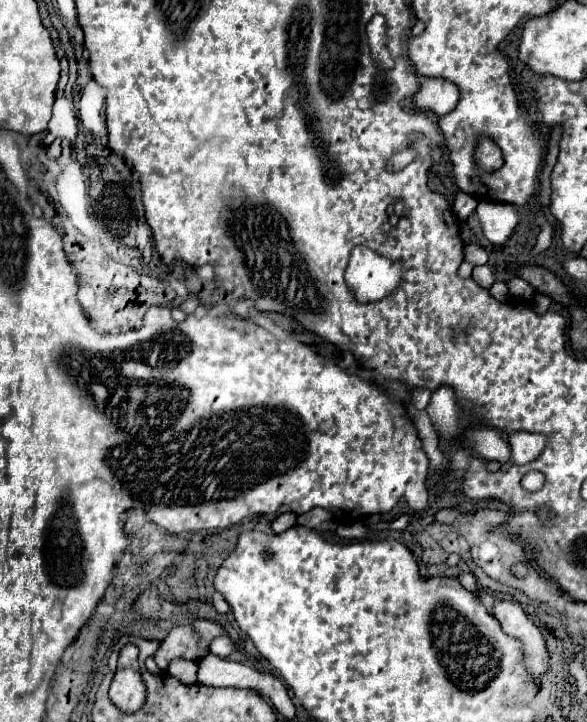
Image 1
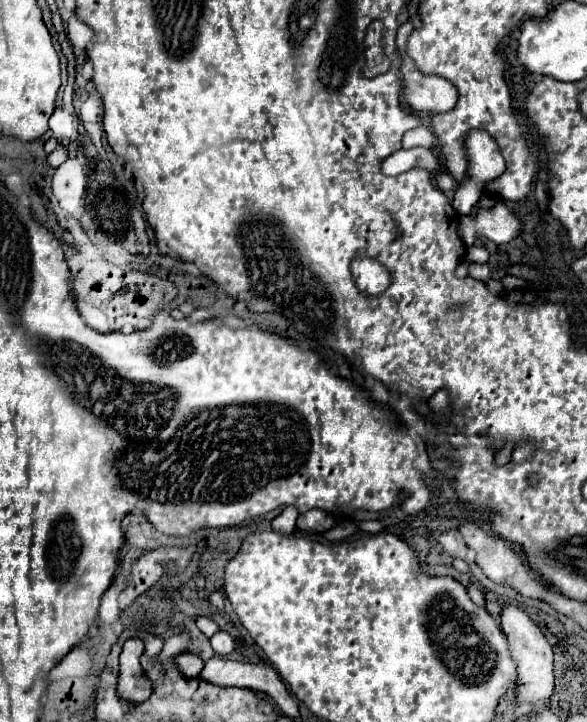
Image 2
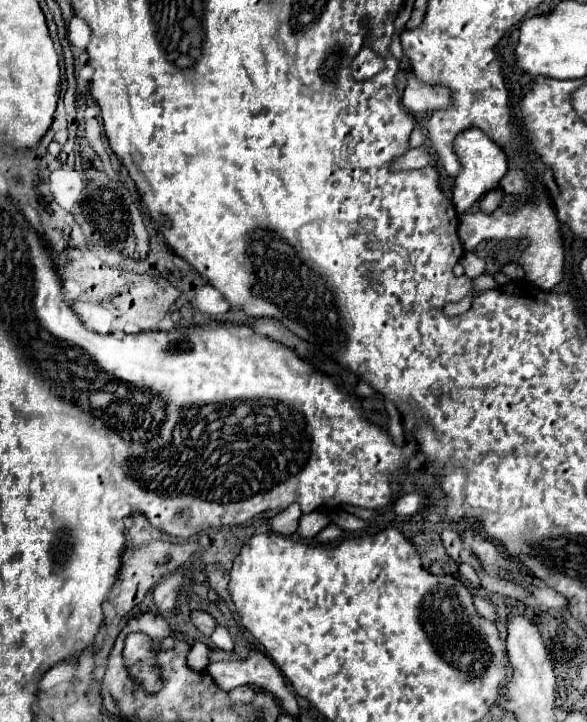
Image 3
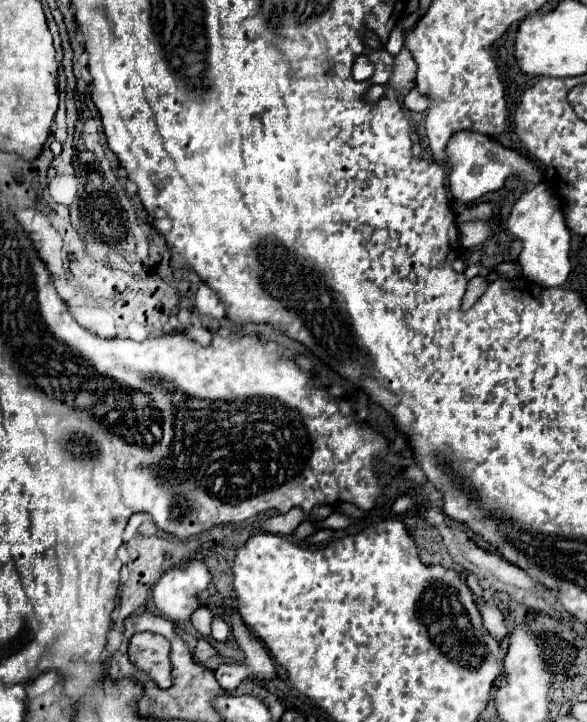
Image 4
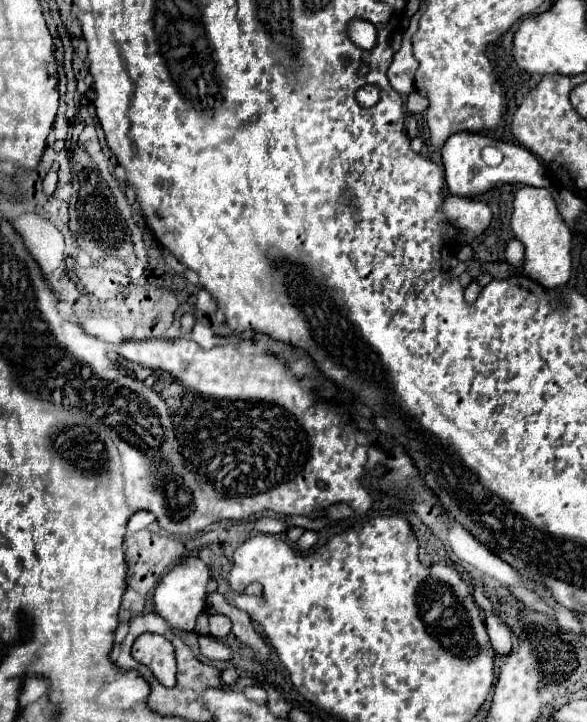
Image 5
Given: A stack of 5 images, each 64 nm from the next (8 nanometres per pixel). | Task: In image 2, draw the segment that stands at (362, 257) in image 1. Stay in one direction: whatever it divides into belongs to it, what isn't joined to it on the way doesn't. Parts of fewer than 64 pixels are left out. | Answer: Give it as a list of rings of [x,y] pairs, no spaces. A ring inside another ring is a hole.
[[[358,258],[358,260],[354,260],[352,274],[354,274],[356,286],[362,292],[366,292],[366,294],[380,294],[390,284],[388,270],[380,262],[376,262],[372,258]]]

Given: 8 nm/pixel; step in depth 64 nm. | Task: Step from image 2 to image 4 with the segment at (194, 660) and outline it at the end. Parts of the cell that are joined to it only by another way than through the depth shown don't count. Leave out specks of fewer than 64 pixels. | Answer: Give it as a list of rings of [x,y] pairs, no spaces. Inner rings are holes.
[[[204,638],[198,640],[198,646],[196,646],[196,660],[198,662],[204,662],[204,660],[216,656],[216,654],[218,654],[218,650],[208,640],[204,640]]]

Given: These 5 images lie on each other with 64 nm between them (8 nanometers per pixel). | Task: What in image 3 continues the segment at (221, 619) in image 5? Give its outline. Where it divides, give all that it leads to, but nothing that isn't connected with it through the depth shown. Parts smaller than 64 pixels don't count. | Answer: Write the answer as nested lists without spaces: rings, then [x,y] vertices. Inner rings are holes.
[[[216,626],[216,630],[214,630],[214,634],[210,636],[212,638],[212,642],[220,648],[220,650],[226,650],[226,652],[232,652],[232,648],[234,648],[234,644],[232,644],[232,638],[230,638],[230,632],[226,630],[226,626]]]

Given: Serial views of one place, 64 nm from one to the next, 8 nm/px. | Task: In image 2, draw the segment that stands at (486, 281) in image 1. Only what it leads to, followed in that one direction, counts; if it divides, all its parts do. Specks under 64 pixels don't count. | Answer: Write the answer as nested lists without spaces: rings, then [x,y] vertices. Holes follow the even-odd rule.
[[[468,262],[468,274],[476,280],[482,280],[482,282],[490,278],[488,264],[478,264],[478,262]]]

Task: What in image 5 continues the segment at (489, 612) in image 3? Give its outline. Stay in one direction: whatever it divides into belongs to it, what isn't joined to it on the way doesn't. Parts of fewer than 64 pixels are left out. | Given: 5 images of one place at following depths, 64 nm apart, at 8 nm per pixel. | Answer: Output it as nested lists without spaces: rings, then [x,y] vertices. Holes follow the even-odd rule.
[[[488,616],[486,628],[488,628],[488,636],[490,636],[490,642],[492,642],[492,648],[494,648],[496,656],[506,658],[512,652],[512,640],[510,640],[508,626],[500,618]]]

